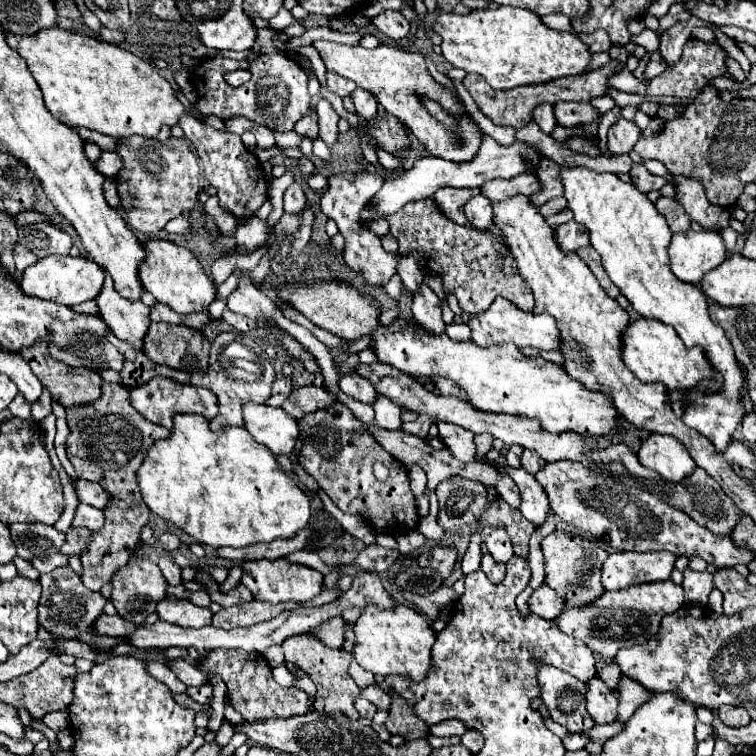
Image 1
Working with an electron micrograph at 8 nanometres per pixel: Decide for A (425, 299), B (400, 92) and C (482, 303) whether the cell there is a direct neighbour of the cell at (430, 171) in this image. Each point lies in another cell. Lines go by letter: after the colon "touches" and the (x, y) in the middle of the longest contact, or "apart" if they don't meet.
A: apart
B: touches (459, 161)
C: touches (406, 203)

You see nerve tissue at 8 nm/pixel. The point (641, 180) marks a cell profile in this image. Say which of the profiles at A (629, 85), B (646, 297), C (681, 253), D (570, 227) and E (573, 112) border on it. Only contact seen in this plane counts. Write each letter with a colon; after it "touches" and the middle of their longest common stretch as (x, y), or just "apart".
A: apart
B: touches (637, 188)
C: apart
D: apart
E: apart

